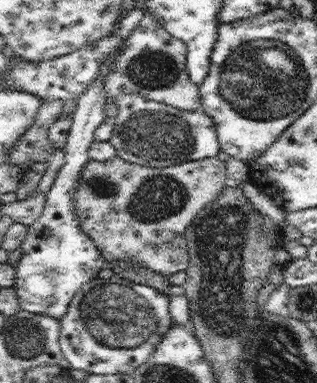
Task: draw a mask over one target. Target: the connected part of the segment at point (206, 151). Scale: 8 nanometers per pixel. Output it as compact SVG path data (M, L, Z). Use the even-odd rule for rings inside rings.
M131 93L119 95L115 99L115 106L117 113L116 117L110 120L113 132L108 143L115 148L117 156L126 163L149 168L163 168L215 157L221 151L213 119L201 108L187 112Z

